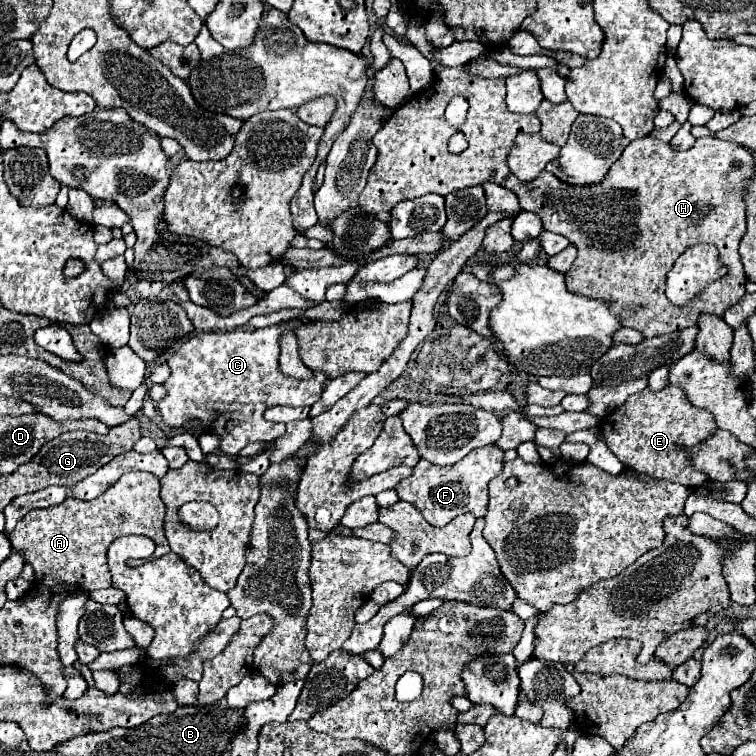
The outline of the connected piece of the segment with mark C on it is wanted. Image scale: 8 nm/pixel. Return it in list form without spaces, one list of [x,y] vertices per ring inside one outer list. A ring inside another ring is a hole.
[[[286,320],[282,324],[274,324],[262,330],[242,330],[236,328],[232,332],[204,332],[194,334],[188,338],[168,360],[168,366],[172,370],[170,378],[164,382],[168,396],[158,402],[158,410],[164,418],[164,422],[170,428],[184,428],[188,418],[202,420],[204,430],[222,436],[220,450],[228,456],[240,454],[240,450],[250,442],[274,442],[286,432],[286,425],[274,423],[264,418],[266,406],[274,404],[286,404],[286,406],[312,406],[320,396],[326,382],[326,376],[320,372],[314,372],[312,380],[296,380],[290,376],[284,376],[278,370],[278,354],[280,354],[280,334],[284,330],[298,330],[302,326],[300,320]]]

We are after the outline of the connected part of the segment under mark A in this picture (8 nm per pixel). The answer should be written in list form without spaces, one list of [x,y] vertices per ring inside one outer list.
[[[132,470],[132,472],[124,474],[112,488],[108,488],[102,496],[98,496],[94,500],[86,502],[86,500],[66,498],[64,502],[60,502],[56,506],[36,508],[36,510],[24,514],[8,538],[10,538],[12,548],[20,550],[24,554],[26,562],[32,564],[38,584],[56,586],[56,584],[66,582],[66,584],[80,584],[88,592],[94,592],[94,590],[112,586],[112,576],[110,576],[110,570],[106,564],[106,550],[112,544],[112,540],[116,540],[120,536],[128,536],[128,534],[144,534],[156,542],[156,550],[148,560],[156,560],[170,552],[170,546],[164,538],[164,518],[166,518],[166,506],[160,498],[160,480],[154,474],[148,474],[142,470]]]

